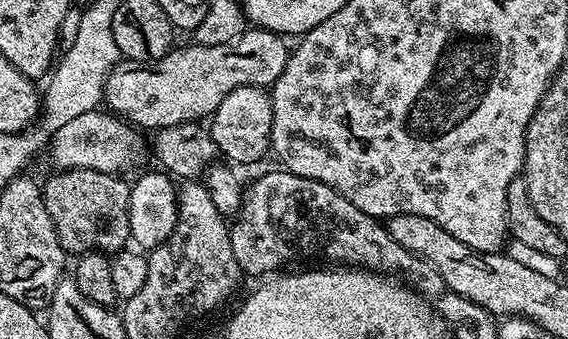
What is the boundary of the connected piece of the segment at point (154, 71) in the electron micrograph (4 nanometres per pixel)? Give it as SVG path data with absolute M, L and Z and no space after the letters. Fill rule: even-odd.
M256 27L246 28L244 33L227 43L198 45L189 43L189 46L174 48L159 61L140 63L120 60L108 75L105 81L102 98L106 108L127 123L142 130L156 131L169 126L177 126L181 122L201 121L210 118L214 111L235 91L235 87L254 85L260 89L272 87L283 75L291 52L286 38L280 33L273 33L270 29Z

